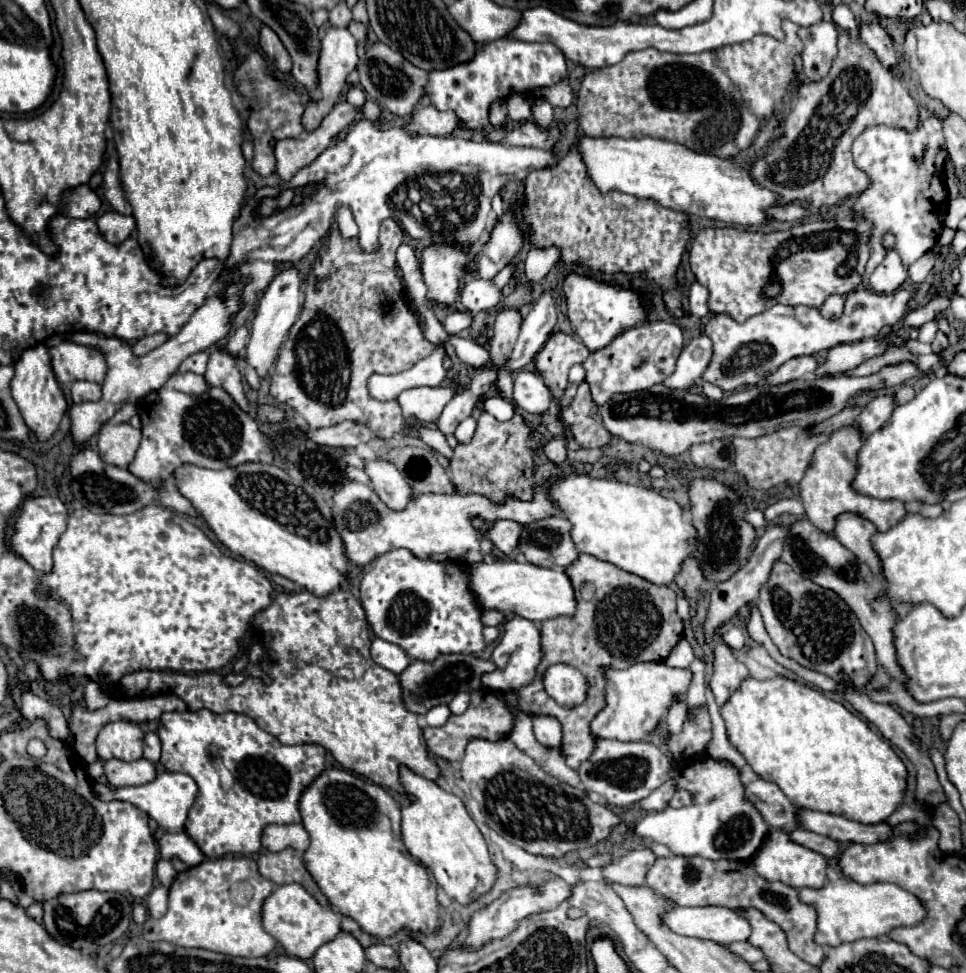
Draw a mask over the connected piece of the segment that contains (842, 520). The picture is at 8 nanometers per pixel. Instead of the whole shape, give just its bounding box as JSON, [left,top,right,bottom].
[836,514,884,578]

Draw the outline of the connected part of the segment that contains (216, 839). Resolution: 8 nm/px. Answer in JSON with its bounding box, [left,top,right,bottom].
[158,710,326,858]

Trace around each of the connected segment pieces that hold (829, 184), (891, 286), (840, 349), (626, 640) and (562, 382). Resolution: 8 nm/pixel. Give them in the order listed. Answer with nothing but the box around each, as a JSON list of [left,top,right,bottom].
[[750,30,920,208],[870,234,908,294],[814,338,886,378],[516,554,684,770],[534,332,590,404]]

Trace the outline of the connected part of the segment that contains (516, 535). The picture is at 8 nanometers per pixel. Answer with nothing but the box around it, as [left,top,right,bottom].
[474,520,522,558]

